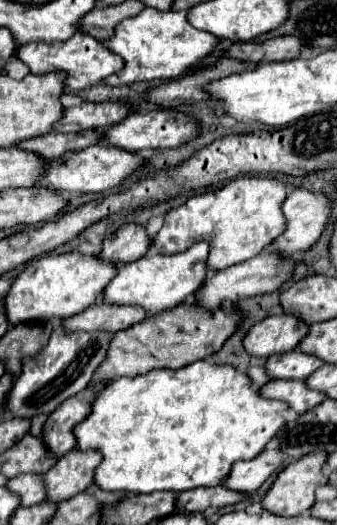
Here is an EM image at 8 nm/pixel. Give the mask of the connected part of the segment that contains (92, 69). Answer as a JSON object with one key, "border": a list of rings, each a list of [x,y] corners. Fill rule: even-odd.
{"border":[[[76,33],[72,39],[64,43],[26,43],[16,49],[16,57],[24,61],[24,65],[30,69],[30,73],[48,73],[48,71],[66,71],[64,87],[78,93],[94,83],[104,81],[108,75],[120,71],[124,67],[124,61],[120,55],[106,49],[100,41],[86,33]]]}

